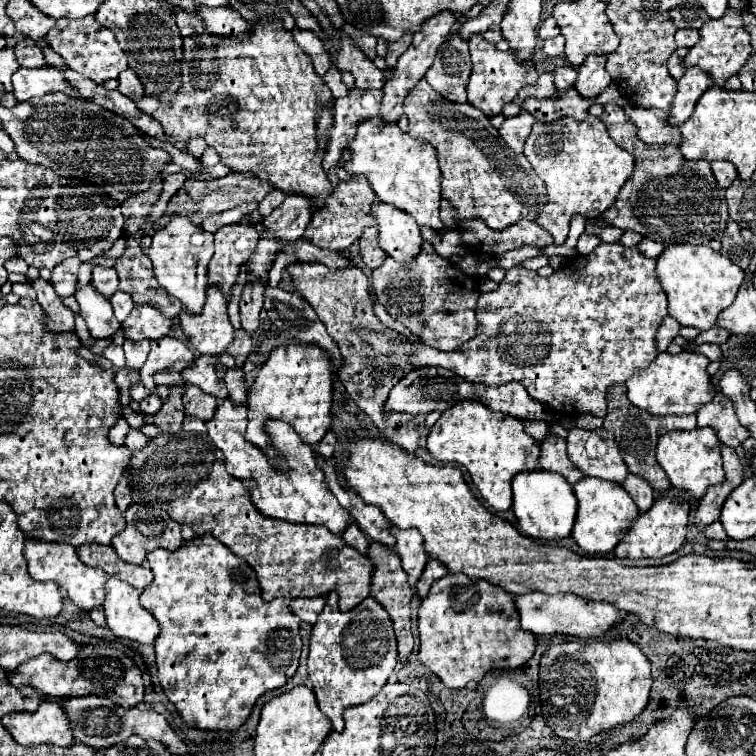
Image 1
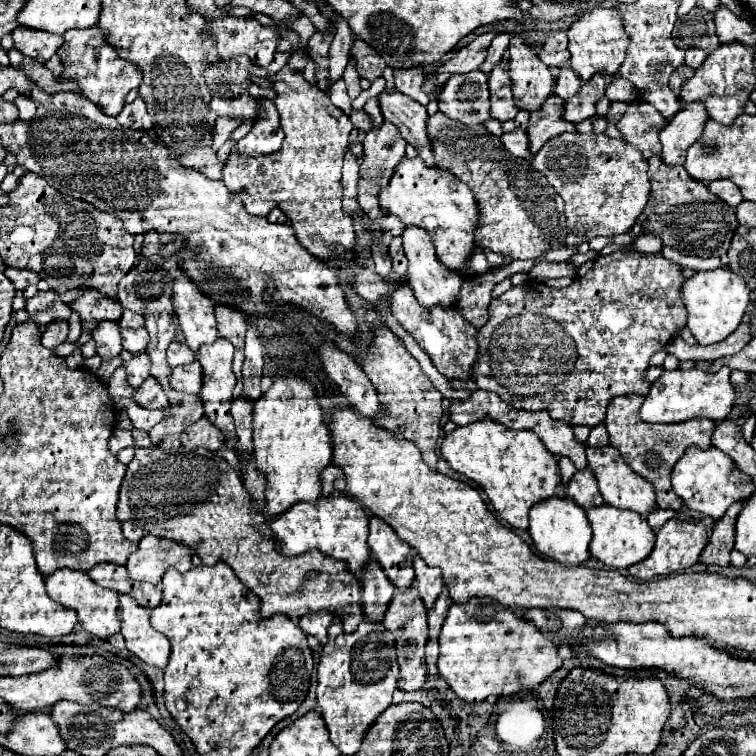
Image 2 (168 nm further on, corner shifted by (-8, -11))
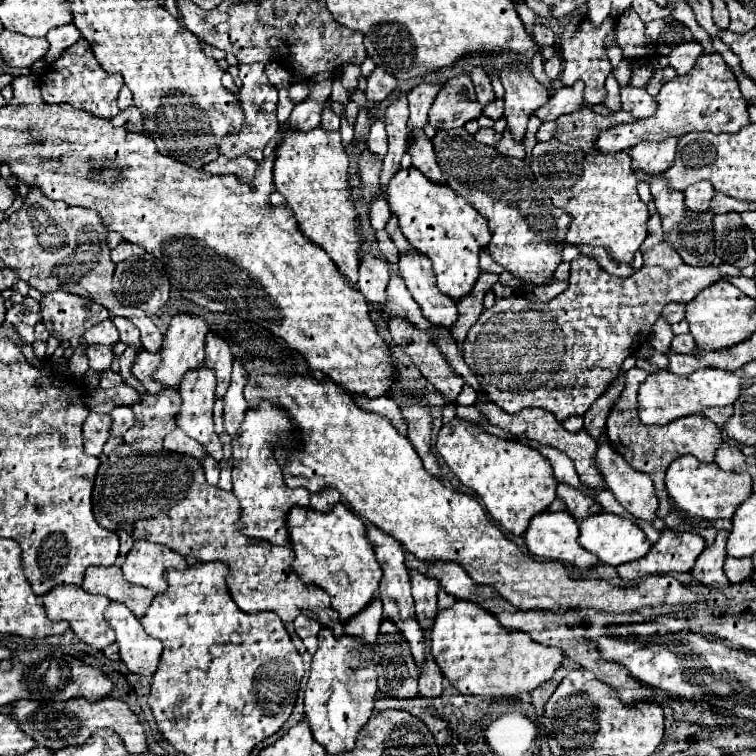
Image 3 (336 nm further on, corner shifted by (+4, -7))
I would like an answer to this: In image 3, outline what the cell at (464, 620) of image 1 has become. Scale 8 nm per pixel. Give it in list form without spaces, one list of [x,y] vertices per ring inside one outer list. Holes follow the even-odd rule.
[[[456,600],[452,608],[440,610],[430,640],[432,656],[444,678],[464,696],[516,698],[524,692],[532,692],[544,680],[550,680],[564,660],[560,648],[542,646],[526,632],[506,630],[492,612],[472,604],[470,600]]]

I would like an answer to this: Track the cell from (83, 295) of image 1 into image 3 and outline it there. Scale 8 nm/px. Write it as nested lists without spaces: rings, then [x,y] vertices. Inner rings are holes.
[[[92,344],[88,350],[86,350],[86,356],[90,360],[90,368],[92,370],[108,370],[110,368],[110,362],[114,358],[112,354],[112,348],[108,346],[98,346],[98,344]]]

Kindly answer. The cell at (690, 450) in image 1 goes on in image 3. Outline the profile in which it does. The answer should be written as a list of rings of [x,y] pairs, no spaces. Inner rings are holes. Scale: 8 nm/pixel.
[[[680,456],[676,458],[668,470],[664,484],[668,488],[670,498],[674,500],[676,508],[686,512],[692,518],[702,520],[716,520],[716,518],[732,518],[734,510],[752,494],[752,478],[748,472],[736,474],[736,472],[724,472],[714,462],[700,462],[692,456]]]

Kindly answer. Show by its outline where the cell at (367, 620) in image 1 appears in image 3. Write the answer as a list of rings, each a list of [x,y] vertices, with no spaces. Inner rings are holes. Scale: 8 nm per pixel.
[[[356,636],[334,637],[328,644],[319,642],[306,684],[304,712],[316,742],[320,742],[328,754],[344,754],[354,748],[358,732],[374,712],[378,692],[376,678],[374,648],[370,644],[360,644]]]

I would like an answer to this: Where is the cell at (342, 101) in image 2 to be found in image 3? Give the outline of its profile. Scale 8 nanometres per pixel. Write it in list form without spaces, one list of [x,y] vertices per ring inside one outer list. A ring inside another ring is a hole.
[[[326,106],[324,108],[324,112],[322,112],[322,124],[320,124],[322,128],[326,128],[326,130],[336,130],[336,128],[340,128],[340,116],[332,110],[332,106]]]

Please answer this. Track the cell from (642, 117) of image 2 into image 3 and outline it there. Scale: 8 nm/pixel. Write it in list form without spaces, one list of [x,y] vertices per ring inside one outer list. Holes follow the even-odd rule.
[[[582,106],[578,112],[558,118],[556,138],[564,140],[566,144],[580,148],[588,154],[598,154],[596,136],[600,136],[600,132],[604,132],[616,124],[624,124],[624,122],[632,122],[632,120],[638,120],[636,116],[632,116],[632,112],[620,110],[620,112],[612,112],[608,116],[602,116],[602,114],[596,114],[588,106]]]

